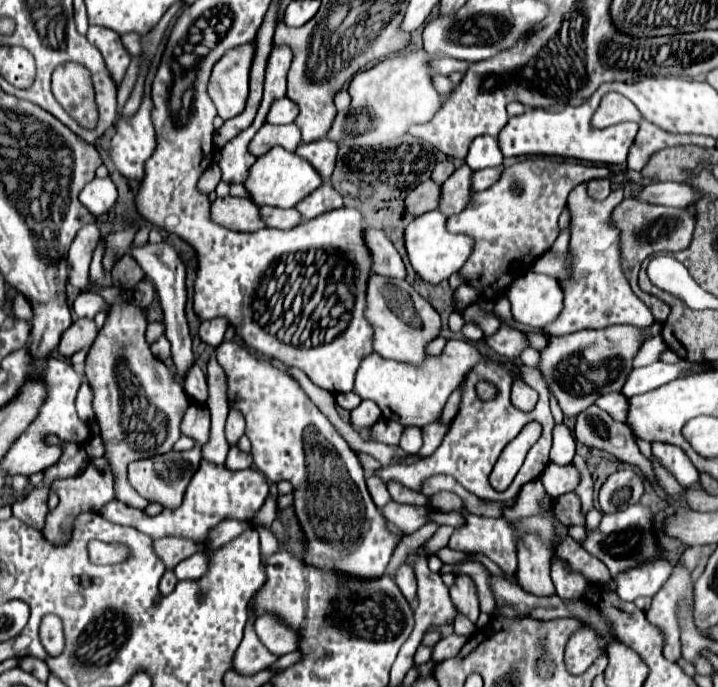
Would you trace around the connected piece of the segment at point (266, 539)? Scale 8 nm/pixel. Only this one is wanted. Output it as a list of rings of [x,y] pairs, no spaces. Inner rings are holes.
[[[256,528],[256,530],[260,532],[262,556],[264,556],[264,558],[268,558],[268,556],[276,554],[276,552],[278,552],[278,540],[276,540],[276,536],[274,536],[270,530],[266,530],[266,528]]]

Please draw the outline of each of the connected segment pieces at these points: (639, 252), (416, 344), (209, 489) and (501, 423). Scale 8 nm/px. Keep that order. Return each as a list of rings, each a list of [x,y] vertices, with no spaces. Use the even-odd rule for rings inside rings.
[[[626,198],[614,208],[610,218],[612,218],[612,224],[620,230],[620,252],[622,252],[622,266],[624,266],[626,280],[630,282],[634,294],[642,302],[646,302],[646,306],[652,310],[654,320],[664,324],[670,308],[662,304],[662,300],[658,300],[656,296],[646,294],[638,288],[638,268],[648,256],[656,252],[680,252],[688,248],[692,240],[692,232],[694,232],[694,212],[690,208],[666,208],[666,206],[638,202],[636,198]],[[626,260],[628,260],[628,272],[626,272]]]
[[[370,274],[366,290],[366,320],[374,328],[374,352],[382,358],[420,364],[426,356],[424,348],[440,332],[440,316],[406,280]]]
[[[202,458],[200,468],[192,476],[186,488],[186,494],[184,494],[184,502],[178,510],[162,510],[158,516],[146,516],[138,508],[130,508],[124,502],[112,500],[100,510],[100,514],[108,516],[108,520],[114,524],[136,528],[148,534],[152,540],[166,538],[166,536],[178,536],[178,538],[188,538],[188,540],[204,544],[208,532],[216,528],[222,520],[230,518],[230,520],[250,522],[266,498],[268,498],[268,484],[262,472],[252,470],[252,468],[232,472],[226,466],[218,466]]]
[[[482,358],[468,372],[468,376],[462,382],[460,390],[462,390],[462,398],[460,398],[458,412],[456,412],[456,416],[454,416],[442,444],[436,448],[436,452],[432,456],[428,456],[424,460],[418,460],[418,462],[412,462],[412,464],[398,464],[398,466],[382,468],[380,472],[376,472],[376,476],[380,476],[386,482],[388,480],[398,480],[398,482],[402,482],[404,486],[408,486],[412,490],[420,490],[420,482],[424,482],[426,478],[430,478],[434,474],[448,474],[448,476],[454,476],[466,490],[474,492],[480,498],[486,498],[486,500],[510,500],[520,492],[520,488],[526,482],[536,480],[546,470],[546,466],[550,462],[548,452],[550,452],[550,446],[552,446],[552,428],[554,428],[554,418],[552,418],[550,404],[548,404],[550,390],[546,386],[546,382],[542,382],[542,376],[540,376],[540,372],[536,368],[530,368],[530,366],[524,366],[524,364],[514,364],[514,370],[506,370],[502,360],[496,360],[496,358]],[[516,378],[522,378],[524,384],[528,384],[530,388],[534,388],[538,392],[538,404],[530,412],[522,412],[510,402],[508,388],[512,388],[512,382]],[[478,380],[494,382],[498,386],[500,394],[506,398],[506,404],[484,404],[476,396],[476,382]],[[532,420],[540,422],[542,428],[544,428],[540,440],[530,448],[520,472],[514,478],[514,482],[504,492],[498,492],[498,496],[490,496],[490,492],[492,492],[490,482],[488,482],[490,470],[493,469],[503,448]]]

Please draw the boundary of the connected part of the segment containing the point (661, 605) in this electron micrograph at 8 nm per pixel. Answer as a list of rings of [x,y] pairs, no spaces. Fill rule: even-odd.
[[[678,560],[674,564],[672,576],[666,580],[666,584],[654,594],[650,610],[646,610],[646,618],[660,626],[666,634],[666,646],[664,646],[664,656],[672,662],[680,658],[680,624],[678,624],[678,612],[680,606],[692,606],[692,576],[690,570],[682,566]]]

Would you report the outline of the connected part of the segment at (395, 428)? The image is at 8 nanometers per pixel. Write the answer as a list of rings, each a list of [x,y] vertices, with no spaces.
[[[378,420],[370,430],[372,430],[372,438],[376,442],[396,446],[400,442],[400,436],[402,436],[404,428],[398,422],[392,422],[392,420]]]

